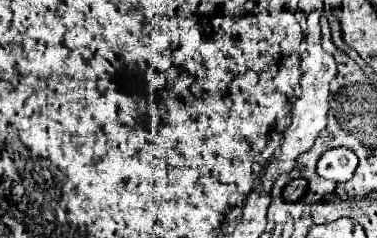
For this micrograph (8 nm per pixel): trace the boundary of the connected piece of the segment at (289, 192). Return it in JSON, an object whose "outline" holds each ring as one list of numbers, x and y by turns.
{"outline":[[304,178,292,180,292,182,284,188,284,200,286,200,286,202,298,202,298,200,306,194,306,188,308,188,308,182,306,182]]}

